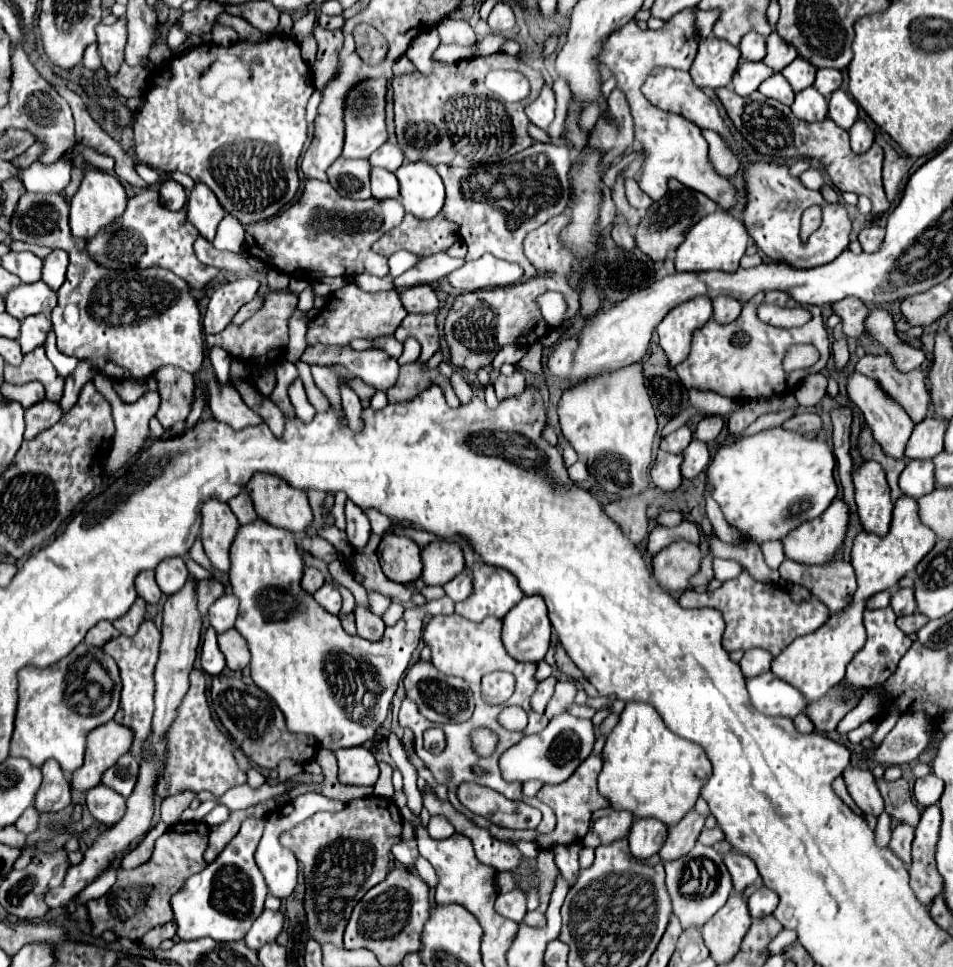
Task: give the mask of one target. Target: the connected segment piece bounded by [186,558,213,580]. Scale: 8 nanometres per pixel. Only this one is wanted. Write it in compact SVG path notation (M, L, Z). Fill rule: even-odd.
M191 558L187 559L186 566L188 568L190 575L192 575L197 580L211 579L213 576L209 571L197 564Z

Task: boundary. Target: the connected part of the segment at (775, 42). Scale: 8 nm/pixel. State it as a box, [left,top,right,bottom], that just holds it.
[764,33,798,73]

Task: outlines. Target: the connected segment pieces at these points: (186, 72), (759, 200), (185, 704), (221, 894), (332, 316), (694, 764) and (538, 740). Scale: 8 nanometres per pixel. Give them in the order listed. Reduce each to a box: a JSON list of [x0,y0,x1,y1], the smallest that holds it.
[[134,35,314,227],[742,161,850,269],[156,669,246,797],[172,819,268,941],[306,283,406,345],[598,703,712,825],[500,713,594,783]]

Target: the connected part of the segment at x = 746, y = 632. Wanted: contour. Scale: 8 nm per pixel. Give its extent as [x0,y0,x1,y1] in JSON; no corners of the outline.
[680,569,830,657]

